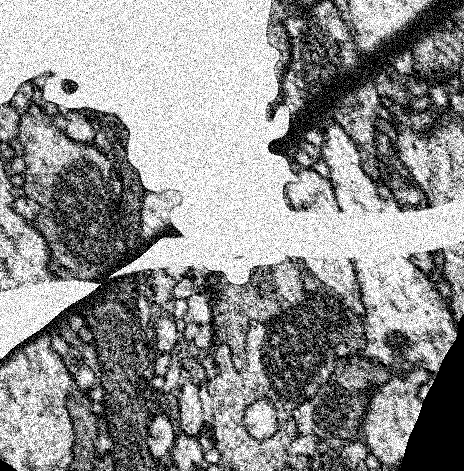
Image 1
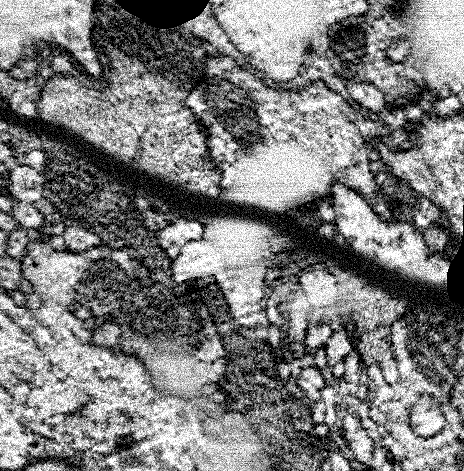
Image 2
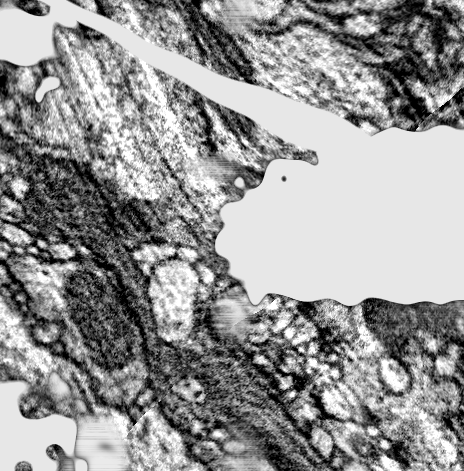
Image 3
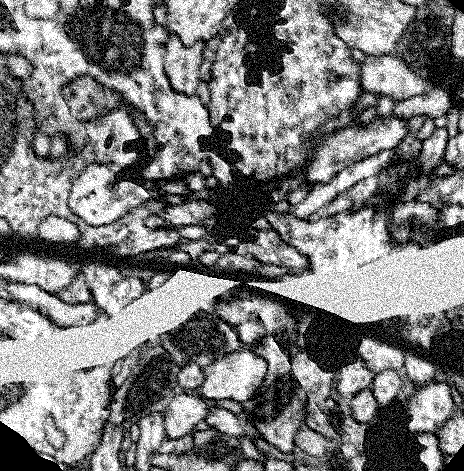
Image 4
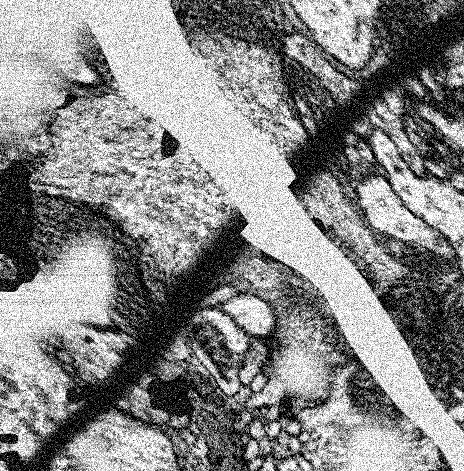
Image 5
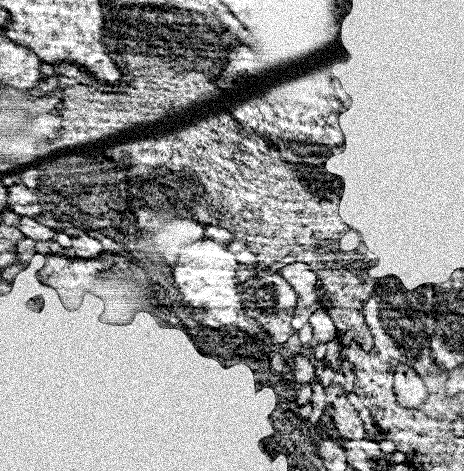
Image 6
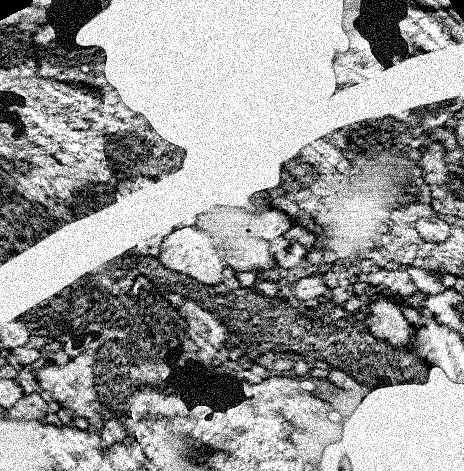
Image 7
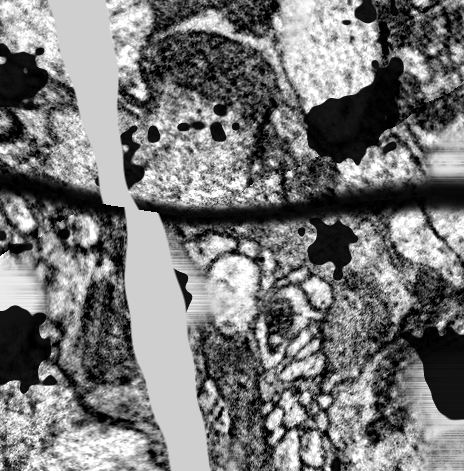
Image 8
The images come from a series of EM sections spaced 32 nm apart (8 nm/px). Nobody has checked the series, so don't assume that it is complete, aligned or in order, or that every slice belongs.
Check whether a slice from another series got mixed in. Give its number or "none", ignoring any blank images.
4

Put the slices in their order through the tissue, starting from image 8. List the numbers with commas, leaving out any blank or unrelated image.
8, 5, 3, 6, 1, 2, 7

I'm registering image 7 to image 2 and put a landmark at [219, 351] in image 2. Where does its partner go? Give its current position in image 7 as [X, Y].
[208, 317]

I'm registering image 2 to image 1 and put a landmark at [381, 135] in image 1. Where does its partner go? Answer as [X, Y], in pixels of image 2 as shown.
[382, 177]

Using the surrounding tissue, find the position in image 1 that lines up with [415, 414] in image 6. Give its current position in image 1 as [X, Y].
[252, 444]

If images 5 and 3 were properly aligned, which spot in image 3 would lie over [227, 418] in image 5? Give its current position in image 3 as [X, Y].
[248, 365]

